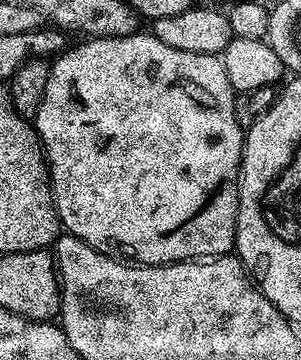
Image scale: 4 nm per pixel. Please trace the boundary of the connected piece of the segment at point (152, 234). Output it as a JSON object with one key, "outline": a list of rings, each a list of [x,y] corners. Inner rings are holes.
{"outline":[[[137,32],[121,38],[88,38],[80,40],[77,46],[71,46],[49,65],[46,92],[34,119],[36,134],[44,145],[44,156],[48,160],[52,202],[56,205],[61,227],[98,252],[142,266],[166,266],[169,262],[207,260],[213,256],[227,255],[236,245],[240,154],[244,150],[245,131],[236,123],[234,104],[237,91],[232,89],[223,61],[215,54],[170,48],[170,44],[162,44],[162,40],[150,32]]]}

